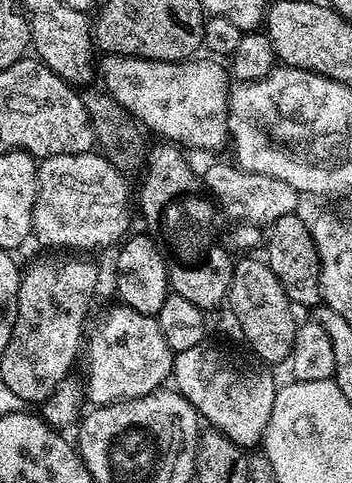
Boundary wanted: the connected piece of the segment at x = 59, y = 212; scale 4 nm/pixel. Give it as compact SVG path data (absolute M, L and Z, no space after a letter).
M101 152L89 153L65 153L64 155L52 155L41 158L38 166L38 190L36 191L36 203L32 211L32 237L36 242L47 245L50 249L70 249L66 251L78 251L74 249L106 249L109 245L117 246L127 236L126 228L130 225L130 193L126 190L127 178L118 172L118 168L110 162Z

